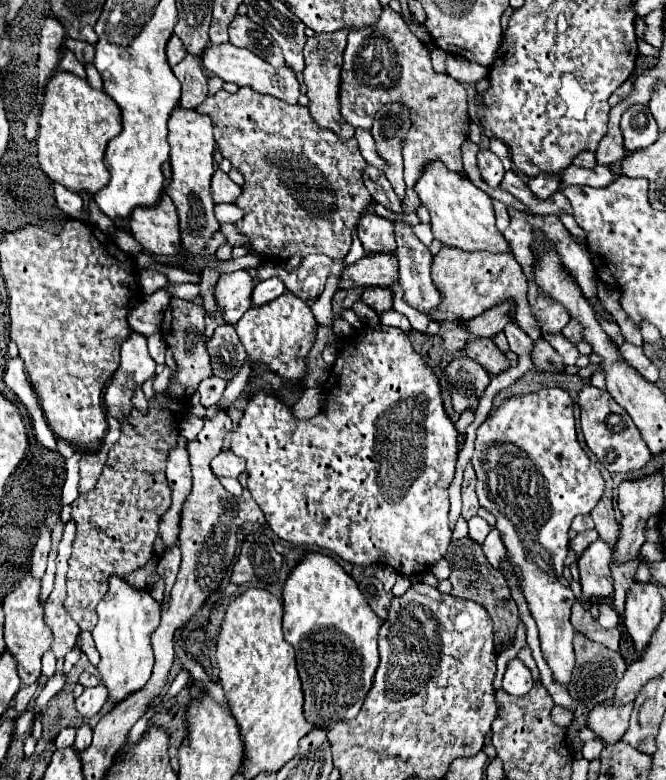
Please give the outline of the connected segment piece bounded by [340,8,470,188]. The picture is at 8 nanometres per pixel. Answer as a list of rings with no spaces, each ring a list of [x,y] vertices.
[[[390,8],[382,10],[380,20],[362,30],[352,30],[348,34],[348,44],[344,50],[344,62],[340,72],[340,114],[344,120],[354,128],[372,128],[374,114],[386,106],[386,104],[404,104],[410,110],[410,130],[402,142],[402,158],[404,158],[404,180],[406,186],[412,188],[422,174],[422,168],[428,166],[428,162],[440,160],[450,170],[456,170],[454,166],[462,166],[460,146],[468,138],[470,130],[470,118],[466,110],[466,90],[460,82],[446,74],[436,74],[430,64],[430,52],[428,48],[410,32],[408,24],[402,20],[400,14],[392,12]]]

